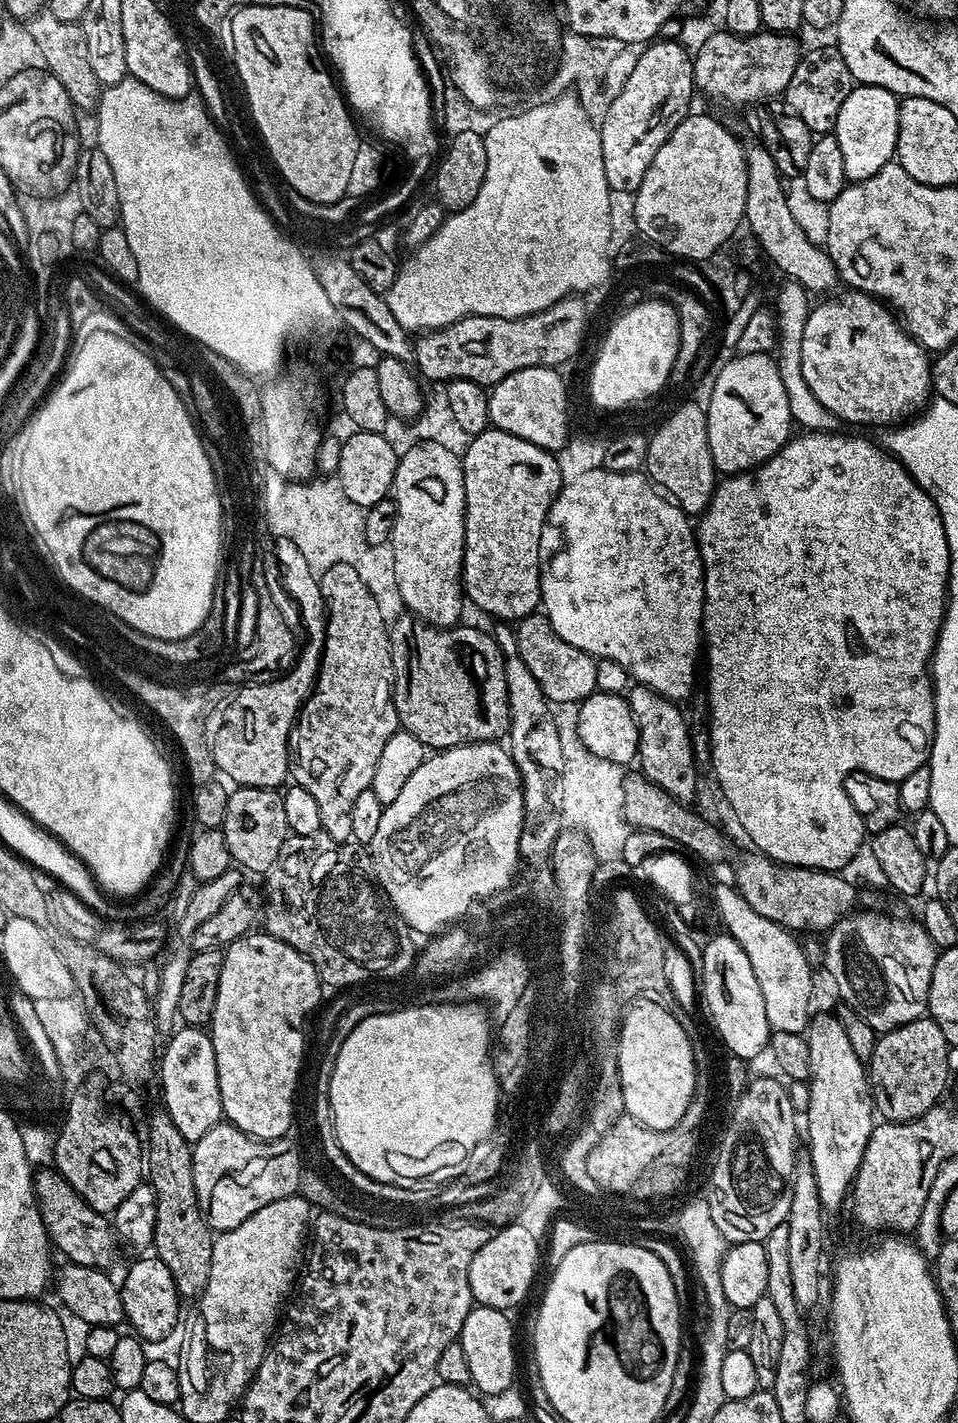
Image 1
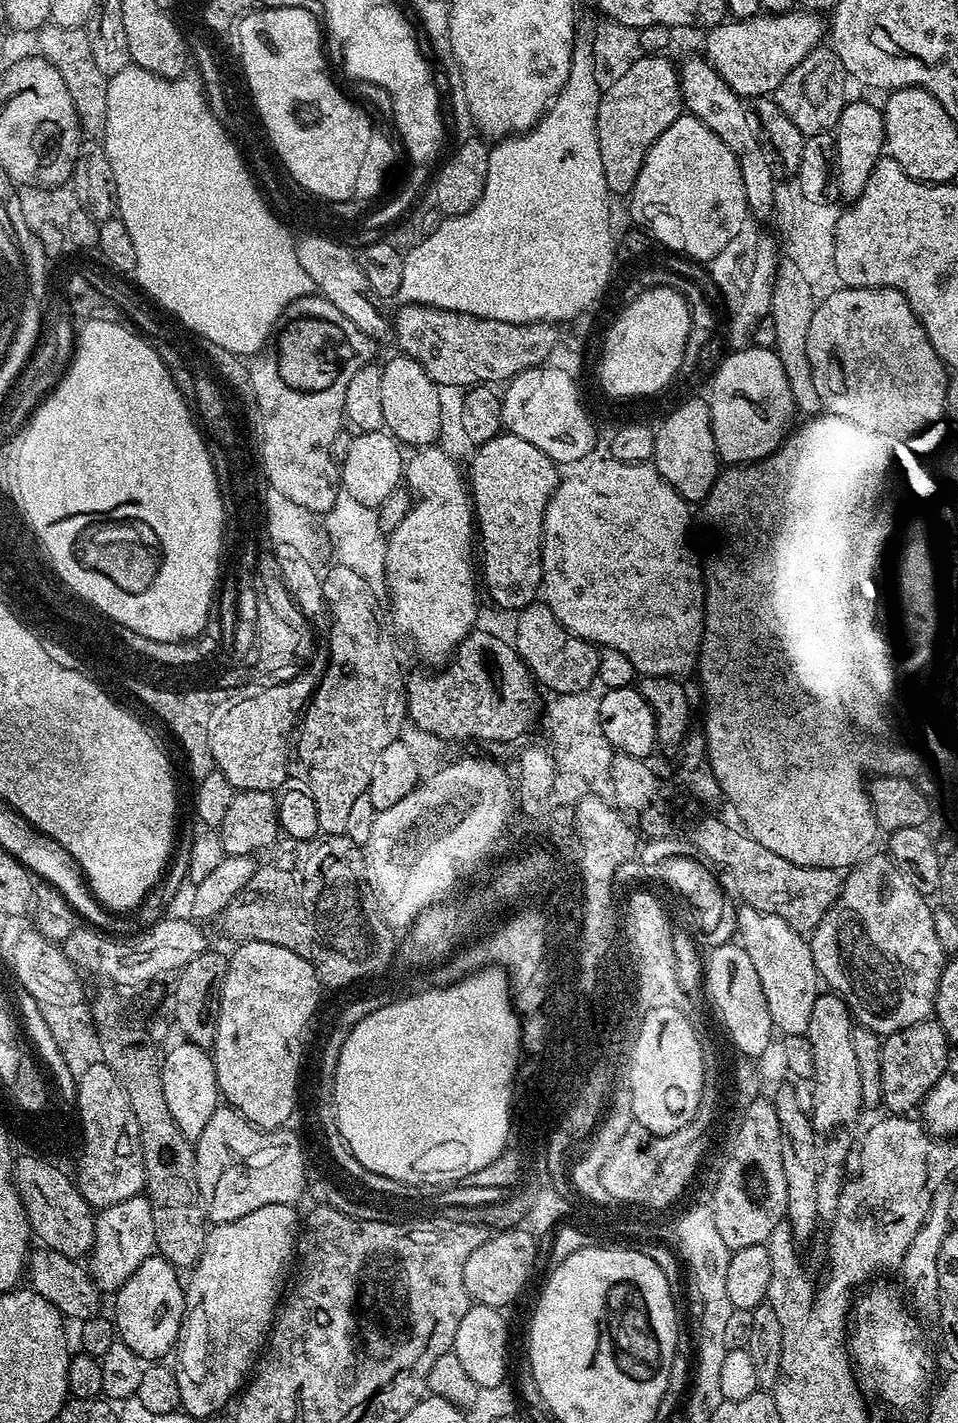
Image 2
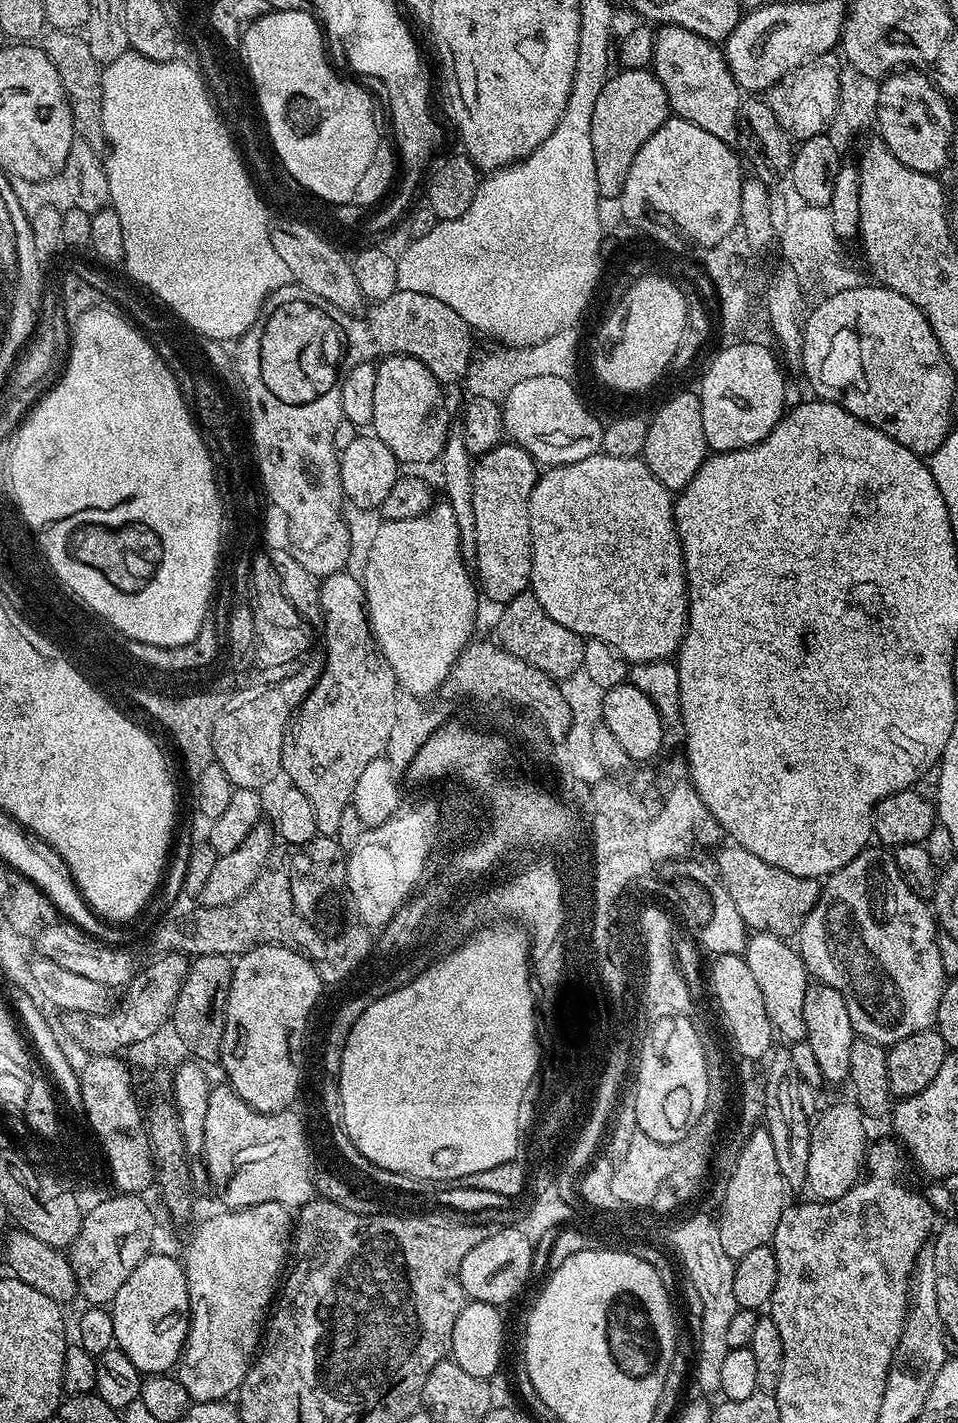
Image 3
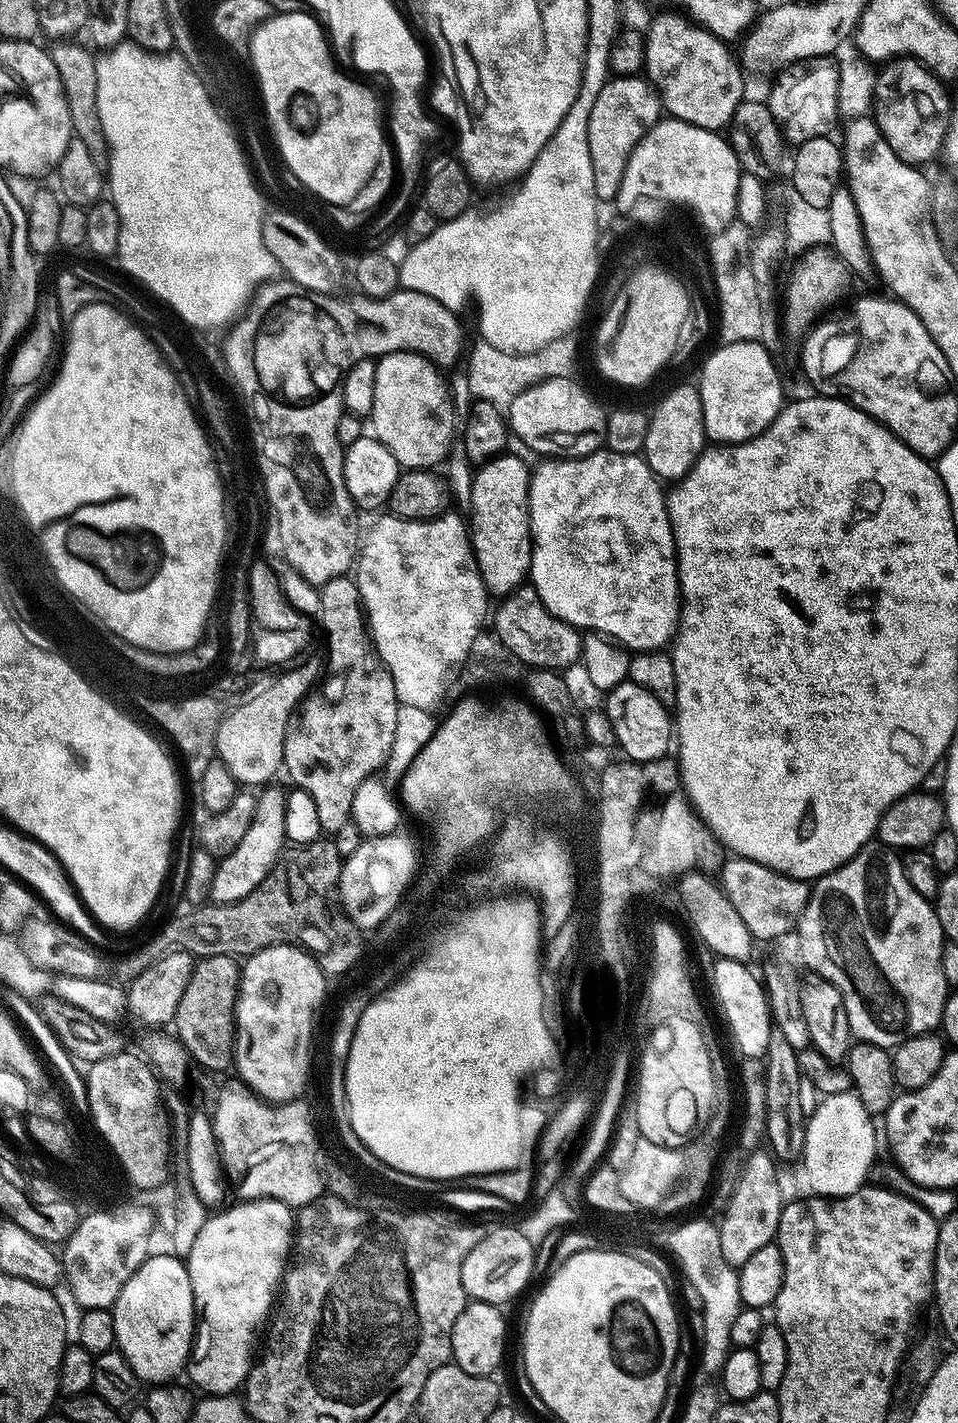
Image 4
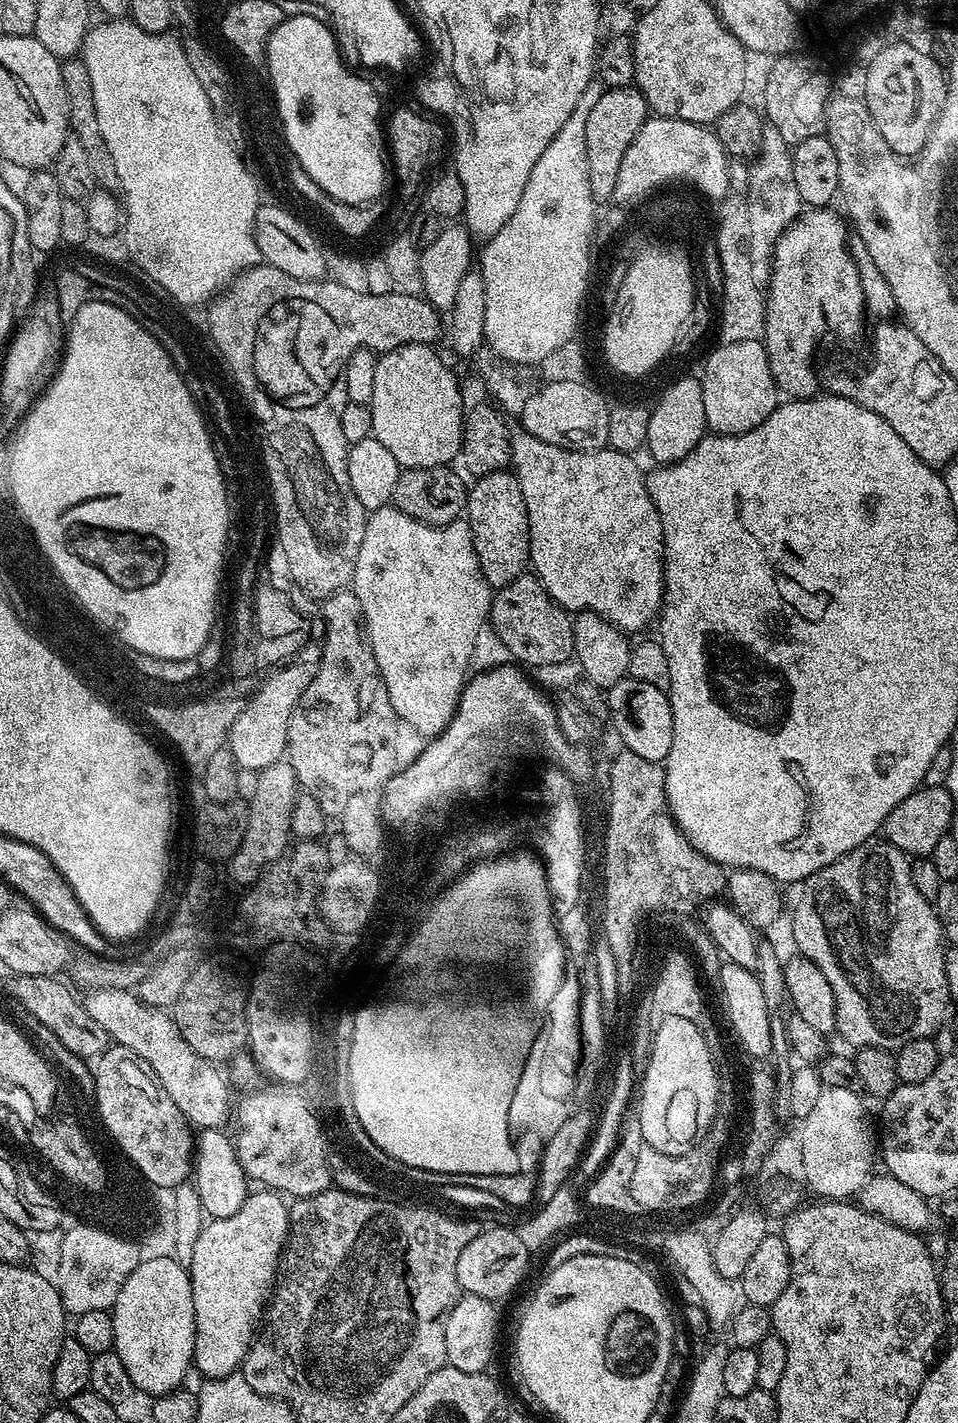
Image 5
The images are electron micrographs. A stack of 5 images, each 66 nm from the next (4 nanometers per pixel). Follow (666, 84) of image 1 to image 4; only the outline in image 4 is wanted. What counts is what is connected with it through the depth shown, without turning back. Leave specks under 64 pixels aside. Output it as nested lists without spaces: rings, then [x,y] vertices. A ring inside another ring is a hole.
[[[639,75],[616,76],[602,86],[602,94],[598,94],[598,99],[594,101],[588,123],[590,166],[594,166],[594,194],[599,203],[615,201],[634,146],[638,146],[641,138],[661,119],[660,96],[647,79]]]

